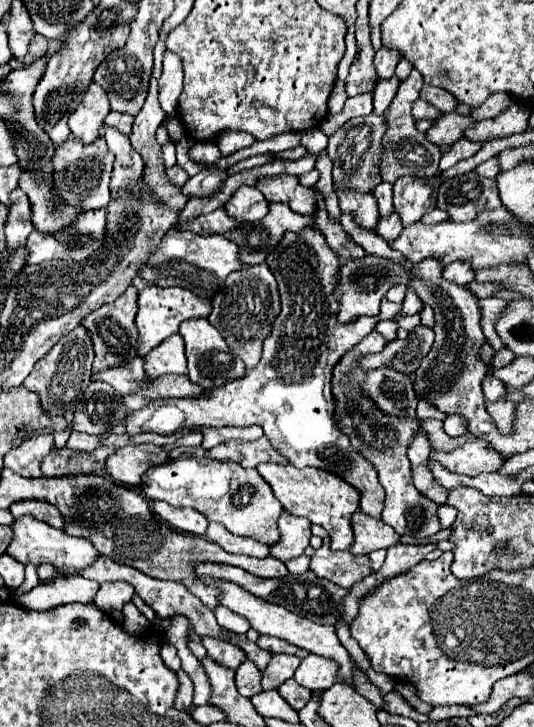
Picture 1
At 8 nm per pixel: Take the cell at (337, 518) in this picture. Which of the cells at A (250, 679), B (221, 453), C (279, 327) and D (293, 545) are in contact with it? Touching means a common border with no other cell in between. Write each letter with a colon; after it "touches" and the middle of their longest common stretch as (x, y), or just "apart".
A: apart
B: touches (273, 463)
C: touches (330, 474)
D: touches (298, 515)

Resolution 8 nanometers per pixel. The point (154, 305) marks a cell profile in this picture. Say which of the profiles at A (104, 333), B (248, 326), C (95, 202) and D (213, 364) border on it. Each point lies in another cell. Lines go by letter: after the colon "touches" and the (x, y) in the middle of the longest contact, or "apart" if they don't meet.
A: touches (135, 324)
B: touches (210, 308)
C: apart
D: touches (188, 319)

